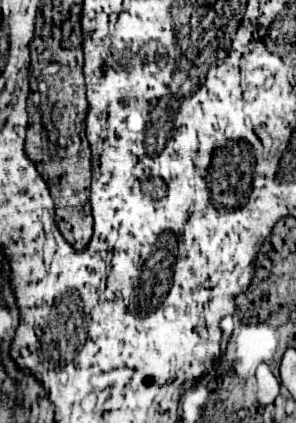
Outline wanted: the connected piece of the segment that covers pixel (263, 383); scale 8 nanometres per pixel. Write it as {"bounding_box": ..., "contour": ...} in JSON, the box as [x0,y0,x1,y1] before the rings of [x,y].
{"bounding_box":[256,364,280,406],"contour":[[[266,364],[258,366],[256,380],[258,380],[258,402],[262,406],[272,404],[276,400],[276,396],[280,394],[280,382],[276,380],[276,376],[270,372],[270,368]]]}

